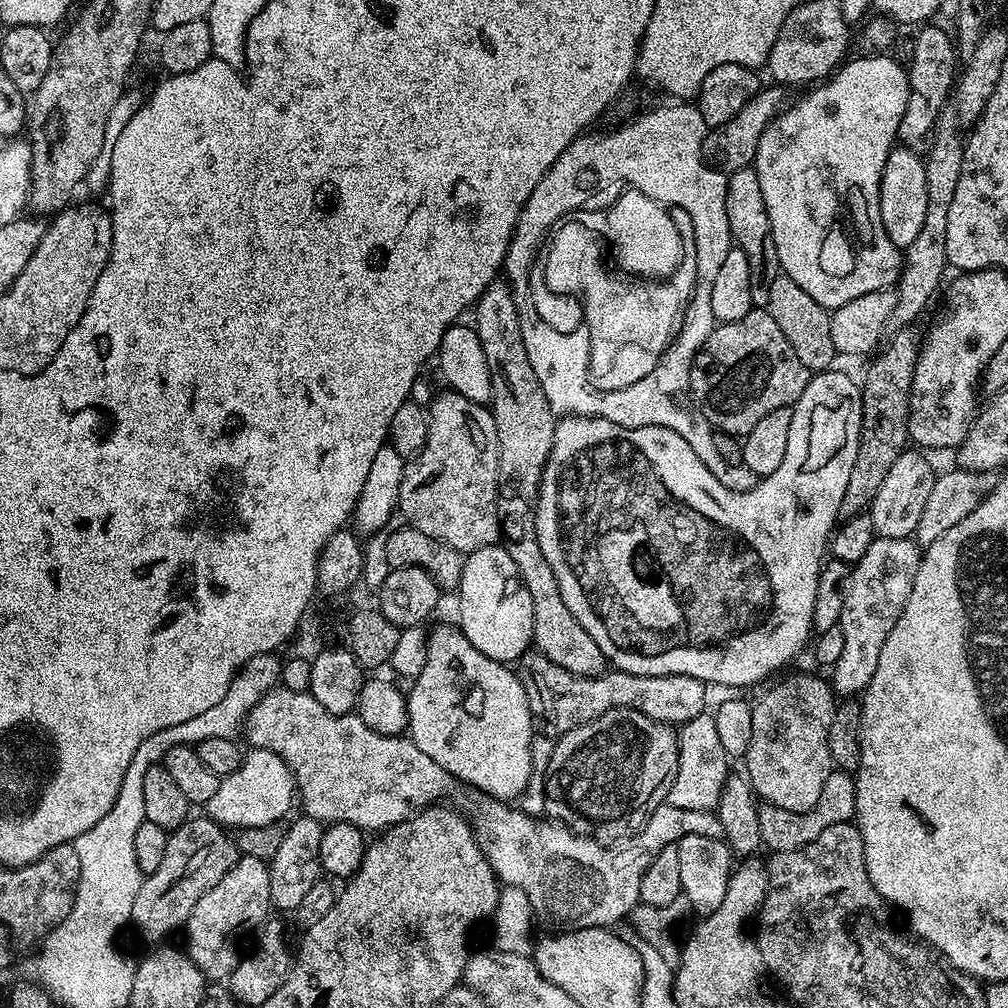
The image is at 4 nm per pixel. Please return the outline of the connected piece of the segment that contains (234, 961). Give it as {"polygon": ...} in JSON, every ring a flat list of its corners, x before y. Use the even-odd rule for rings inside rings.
{"polygon":[[240,856,233,868,217,884,210,886,210,890,198,898,194,910,190,910,190,918,182,929,183,947,191,967,193,964,198,971,205,972,209,981,220,982,232,975,242,958,241,953,236,953,236,943,243,938,247,928,259,929,269,919,268,910,273,907,270,878,269,865,265,861]]}

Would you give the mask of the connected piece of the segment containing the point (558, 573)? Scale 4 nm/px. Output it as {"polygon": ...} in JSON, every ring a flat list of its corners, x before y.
{"polygon":[[825,370,817,372,809,379,806,390,802,390,799,400,791,405,790,442,786,442,786,454,782,458,782,466,778,466,778,470,774,470,774,474,763,477,753,488,745,492,735,492,726,486,722,486,722,482,718,482,718,478,714,478,712,471,704,465,702,458,698,458,698,454,694,454,694,450,690,450,690,442,686,442,686,438,682,438,682,434,674,434,674,430,666,430,662,426,623,428,614,422,606,422,601,416,566,416,557,419,556,429,554,430,554,446,550,450,550,458,546,462,544,473,540,479,540,492,536,495,534,501,538,546,542,546,542,554,546,554,546,562,550,562,550,570,554,570,554,578,558,578,558,590,562,594,562,602,570,610,570,614,574,614,574,618,578,618,582,630,586,630,586,634,590,634,590,638,594,638,594,642,598,642,605,661,613,669,629,672,630,674,642,674,643,676,686,674,690,678,698,678,704,681,705,685,708,686,721,684,724,688,748,688,751,684,756,684,759,680,766,679,771,672,776,672,779,668,786,667,803,650,804,643,808,640,808,635,810,635,810,640,814,632,812,619,814,618,814,602,818,594,818,578,826,559,826,549,829,547,830,537,838,524,840,507,842,506,842,494,846,494,846,482,850,482,850,470,854,470,854,458,858,454,858,442,860,441,860,423,862,422,862,406,864,405,861,385,857,381,855,384,846,373,836,371]]}

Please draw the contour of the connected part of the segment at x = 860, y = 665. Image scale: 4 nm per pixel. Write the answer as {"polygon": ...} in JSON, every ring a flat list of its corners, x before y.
{"polygon":[[877,536,870,550,866,550,866,554,862,554,860,561,852,568,852,576,844,590,842,618,839,622,843,639,842,654,830,668,830,683,837,697,859,697,870,678,874,678,886,634,894,630,894,622,898,622,910,598,921,555,921,545,915,539]]}

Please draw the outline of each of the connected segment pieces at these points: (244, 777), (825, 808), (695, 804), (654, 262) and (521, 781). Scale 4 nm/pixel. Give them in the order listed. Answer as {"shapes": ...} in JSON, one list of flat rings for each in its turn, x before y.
{"shapes":[[[252,748,238,768,221,779,218,790,214,790,214,798,207,802,206,816,232,830,246,826,280,824,283,816,291,810,292,803,295,805,297,800,296,779,292,777,288,763,270,750]],[[833,770,830,778,826,778,826,786,822,786,822,794,818,798,818,802,814,802,814,806,805,812,795,812,794,810,782,810,778,806,764,802,759,805,758,825,761,830,761,842,765,849,769,848,769,853,789,852,790,850,798,850,805,848,810,842,814,842,814,838,818,838,818,834,822,834,822,830,830,830,830,826,835,824,847,824,856,815,856,782,853,773,843,770]],[[701,714,679,725,680,754,678,774,668,791,667,803,682,806,686,810,710,812,719,806,720,792,730,773,730,758,722,750,718,729,714,727,714,715]],[[625,189,613,204,606,218,606,234,610,242,610,254,616,258,617,267,629,275,641,278,666,278,675,273,680,261,683,260,682,236,669,212,659,201,650,199,636,189]],[[438,624,427,633,427,656,407,693,410,739,459,783,505,802,526,788,532,774,534,719,525,686,509,665,478,652,457,625]]]}

